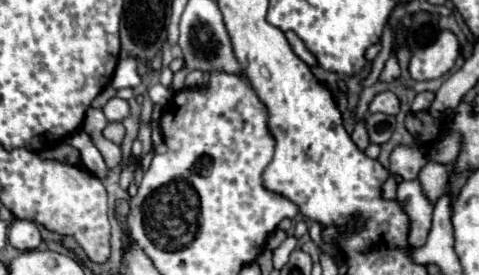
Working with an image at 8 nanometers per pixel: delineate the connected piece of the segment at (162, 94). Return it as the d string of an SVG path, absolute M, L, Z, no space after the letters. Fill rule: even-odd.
M156 83L156 85L152 85L150 89L148 89L148 95L150 95L150 99L154 101L154 103L158 103L158 105L166 105L168 103L168 99L172 97L170 95L170 91L164 87L164 85L160 85L160 83Z

